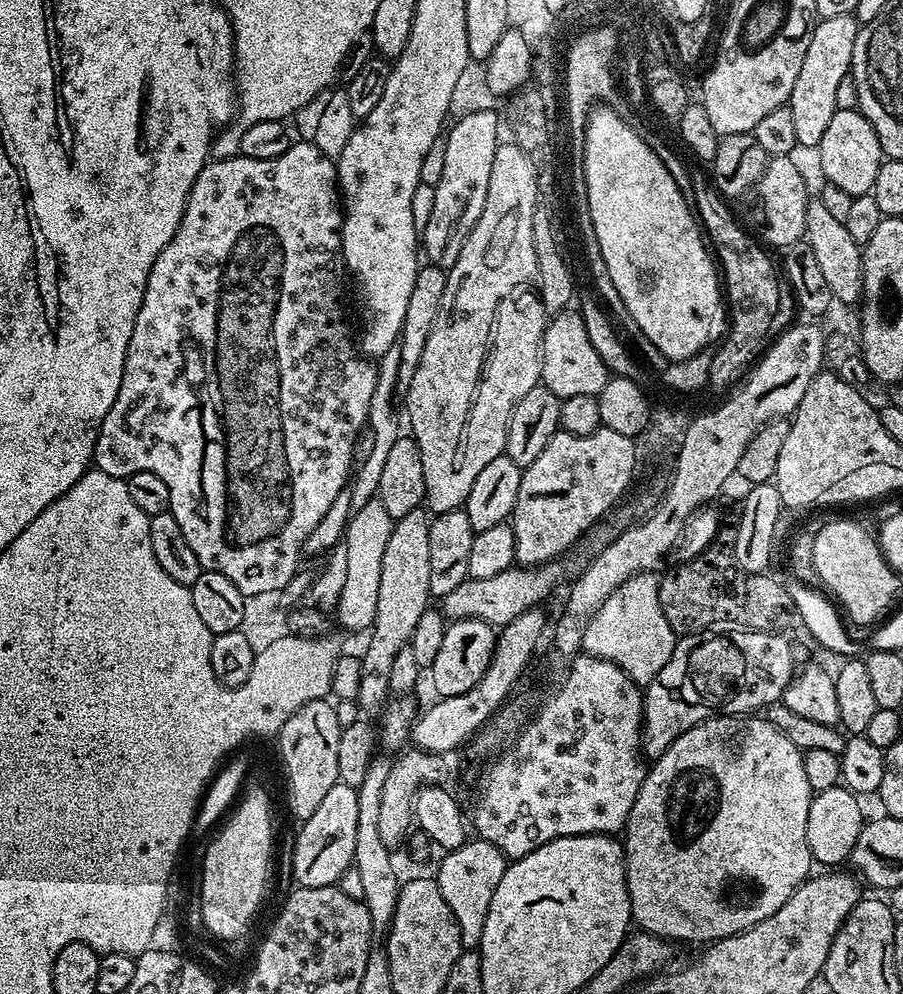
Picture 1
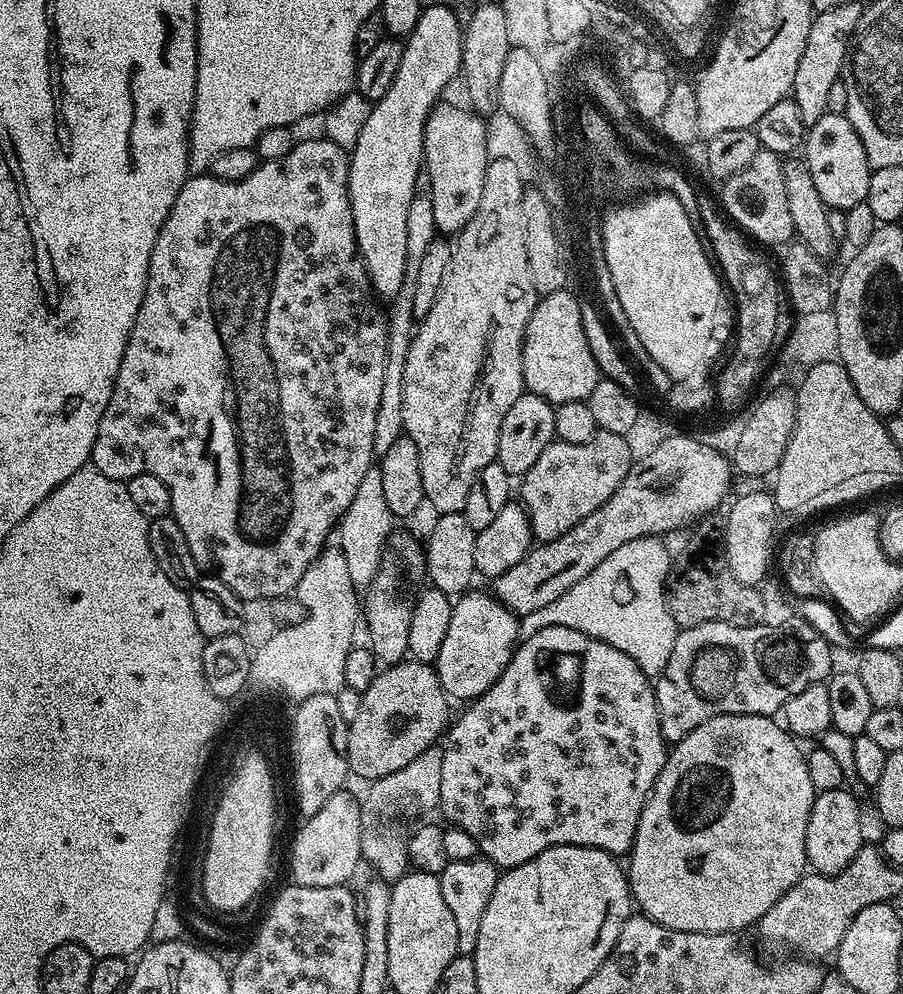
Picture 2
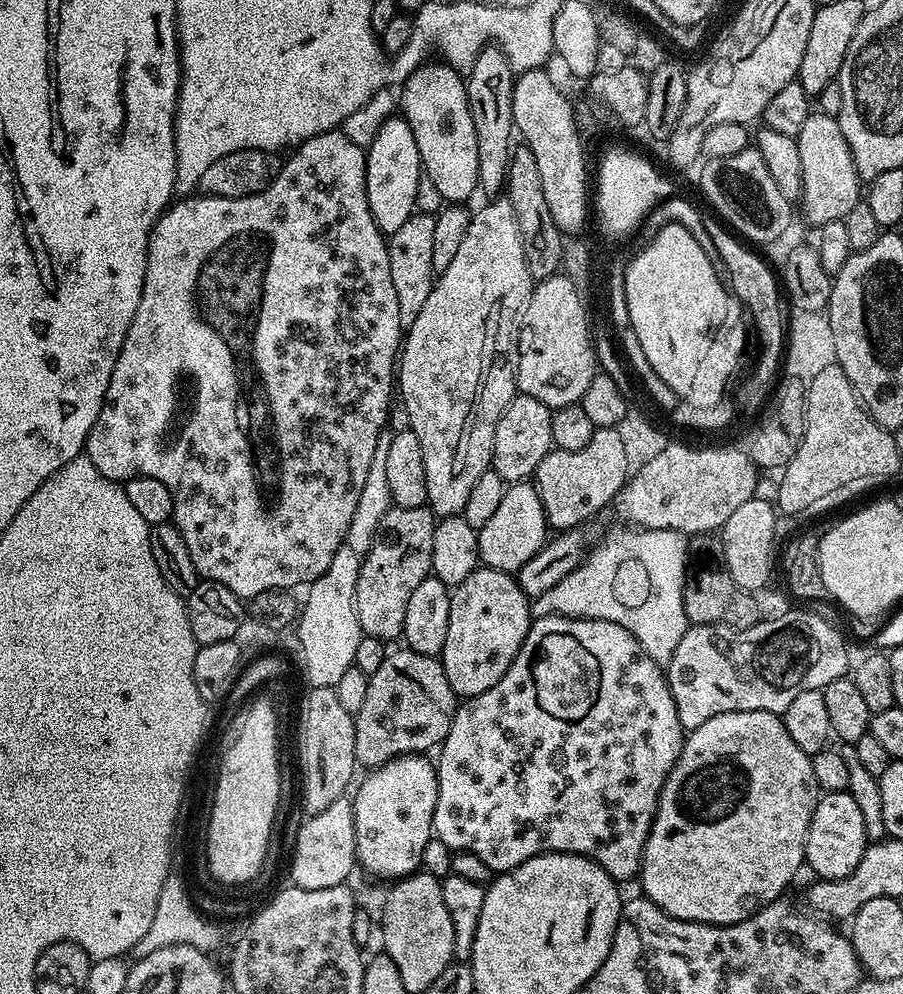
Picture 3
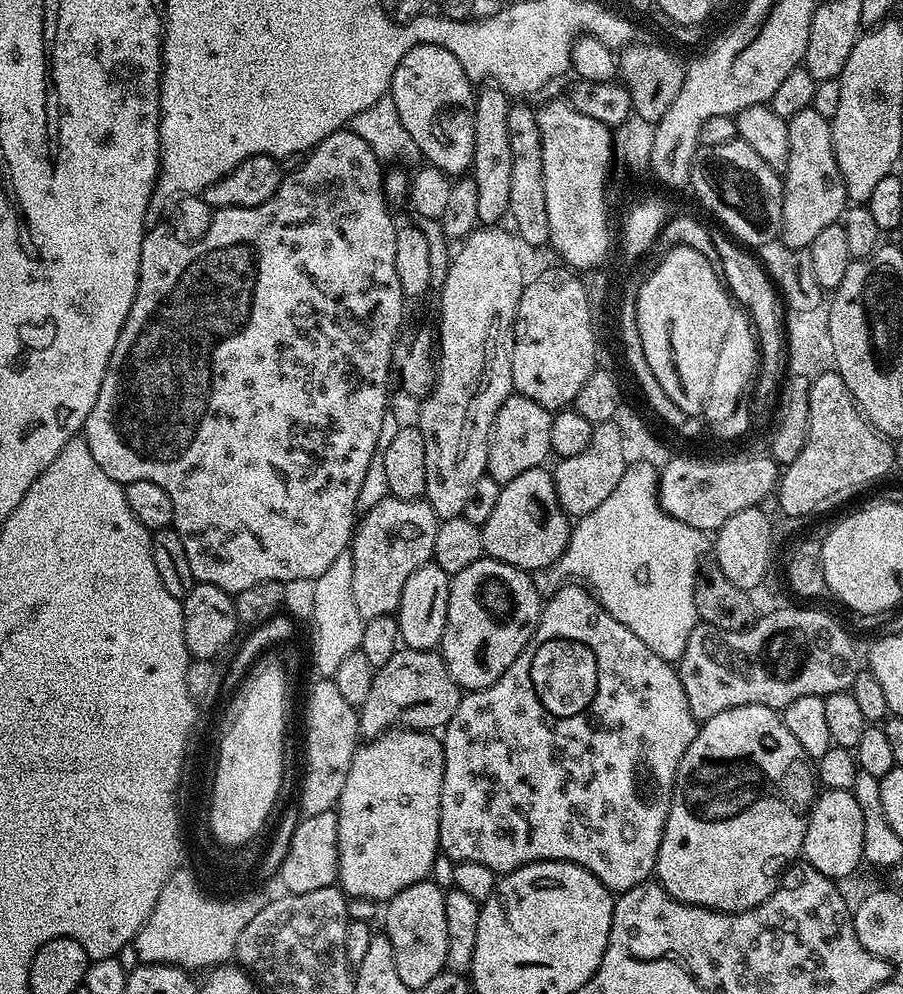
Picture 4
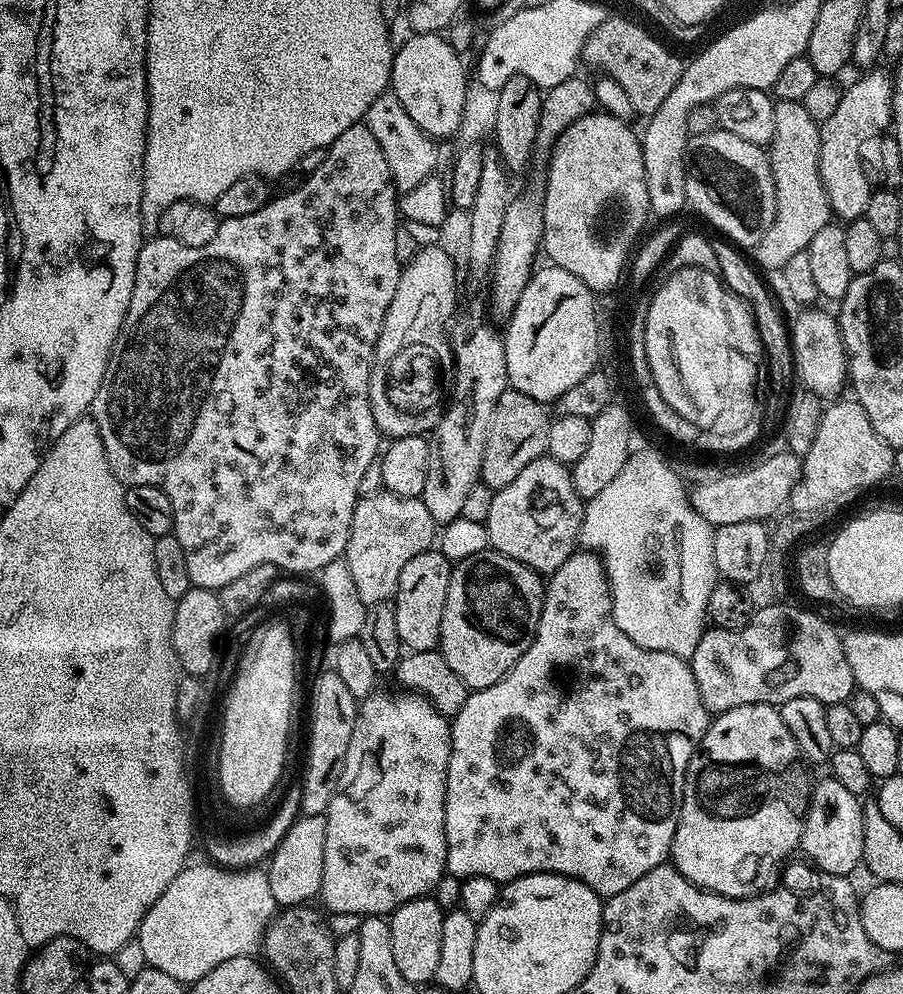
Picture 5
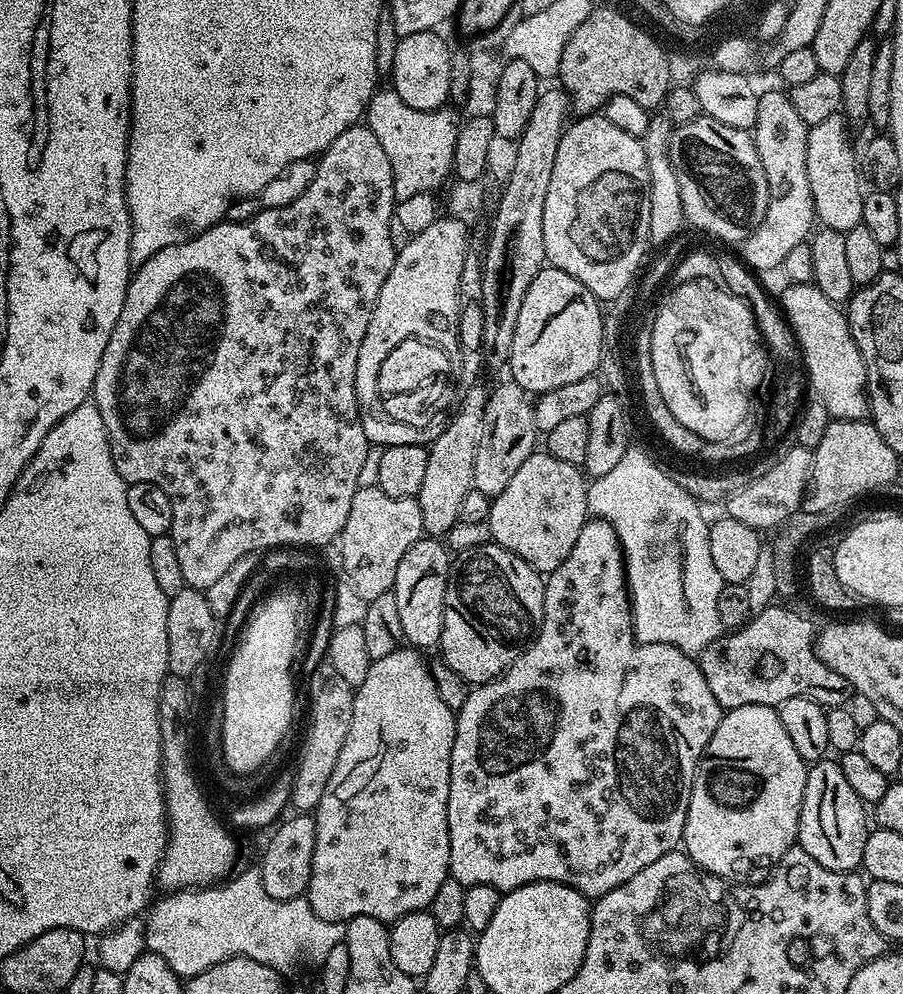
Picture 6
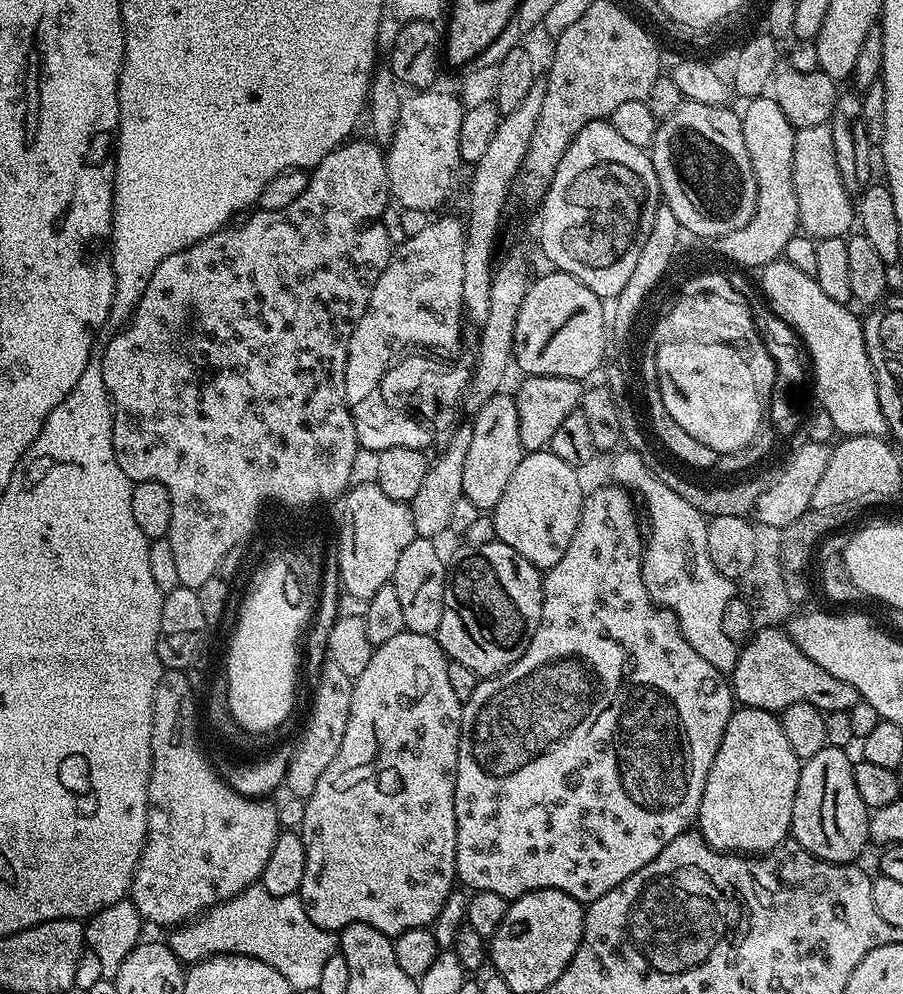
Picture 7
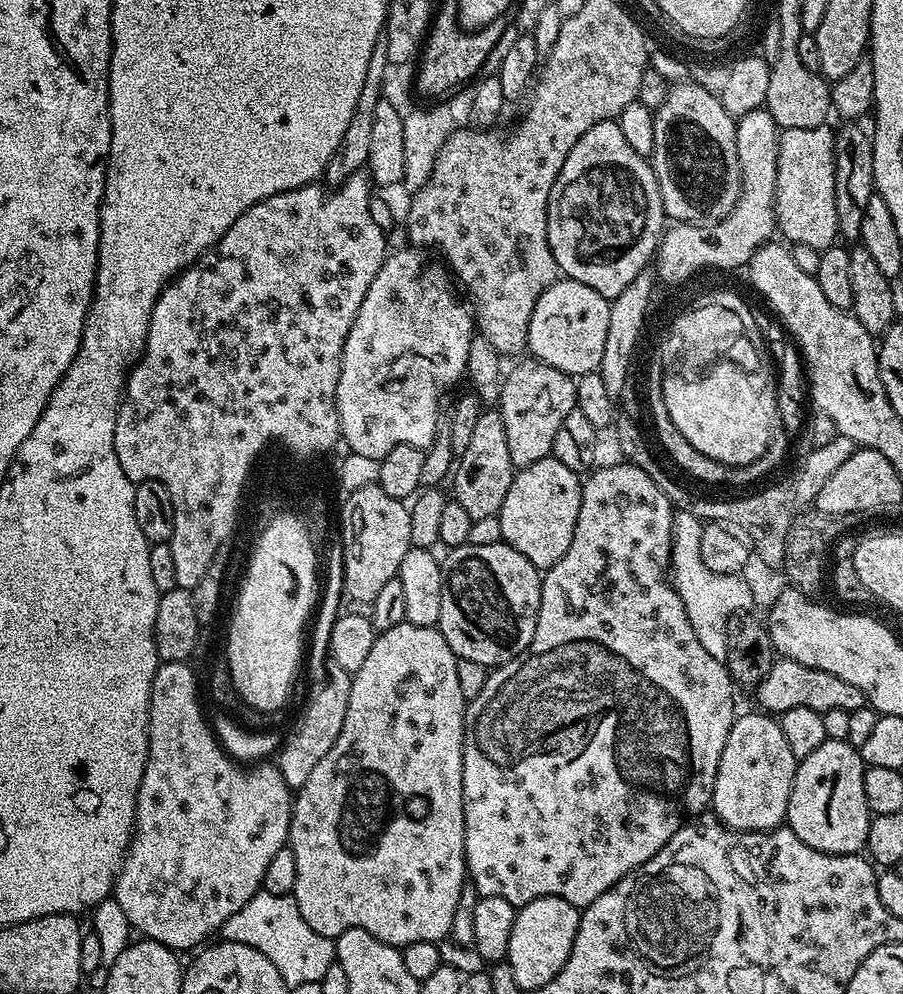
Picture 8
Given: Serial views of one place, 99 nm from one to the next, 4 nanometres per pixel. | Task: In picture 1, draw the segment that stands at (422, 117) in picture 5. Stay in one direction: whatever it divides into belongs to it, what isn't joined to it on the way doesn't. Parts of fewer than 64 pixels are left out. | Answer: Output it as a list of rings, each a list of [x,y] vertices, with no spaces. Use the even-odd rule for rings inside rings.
[[[483,111],[461,116],[455,121],[453,128],[451,125],[447,129],[443,137],[445,157],[442,159],[441,180],[436,184],[430,222],[426,222],[422,229],[423,255],[427,263],[434,264],[437,268],[447,270],[454,266],[454,262],[458,262],[458,254],[462,254],[462,246],[486,206],[490,166],[494,163],[498,143],[492,115],[491,111]]]

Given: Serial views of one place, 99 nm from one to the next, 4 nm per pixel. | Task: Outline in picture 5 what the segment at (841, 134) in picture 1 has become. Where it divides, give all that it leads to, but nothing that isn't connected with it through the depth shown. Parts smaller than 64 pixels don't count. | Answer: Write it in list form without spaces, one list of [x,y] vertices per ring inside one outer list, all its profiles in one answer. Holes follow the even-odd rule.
[[[776,100],[775,105],[774,138],[772,143],[767,145],[766,151],[776,183],[776,213],[770,230],[766,230],[766,234],[762,234],[762,242],[758,242],[754,249],[755,263],[761,269],[769,268],[772,274],[779,273],[780,268],[786,266],[786,261],[794,258],[794,254],[807,252],[814,234],[818,234],[818,230],[822,230],[822,226],[826,226],[833,219],[830,198],[826,198],[826,186],[822,186],[822,178],[818,170],[820,124],[814,118],[810,118],[810,113],[806,111],[803,102]]]

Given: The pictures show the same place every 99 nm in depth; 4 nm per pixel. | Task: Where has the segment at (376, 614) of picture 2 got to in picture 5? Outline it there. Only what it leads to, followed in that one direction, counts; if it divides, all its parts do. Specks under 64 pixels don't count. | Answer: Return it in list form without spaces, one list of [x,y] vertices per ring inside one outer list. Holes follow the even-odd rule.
[[[383,490],[361,495],[356,502],[350,526],[350,538],[342,559],[350,566],[350,578],[358,586],[358,598],[366,606],[392,600],[396,594],[402,569],[414,554],[422,554],[433,547],[438,536],[438,525],[430,518],[423,499],[402,498]]]

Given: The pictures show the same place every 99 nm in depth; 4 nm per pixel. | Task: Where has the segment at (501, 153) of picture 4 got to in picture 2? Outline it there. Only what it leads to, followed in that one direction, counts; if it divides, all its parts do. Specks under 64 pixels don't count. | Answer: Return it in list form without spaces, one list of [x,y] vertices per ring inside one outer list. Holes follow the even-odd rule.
[[[499,3],[484,4],[472,14],[465,23],[463,58],[461,60],[462,77],[468,84],[471,109],[480,116],[490,116],[499,107],[498,86],[501,84],[503,67],[512,47],[508,40],[506,16]]]

